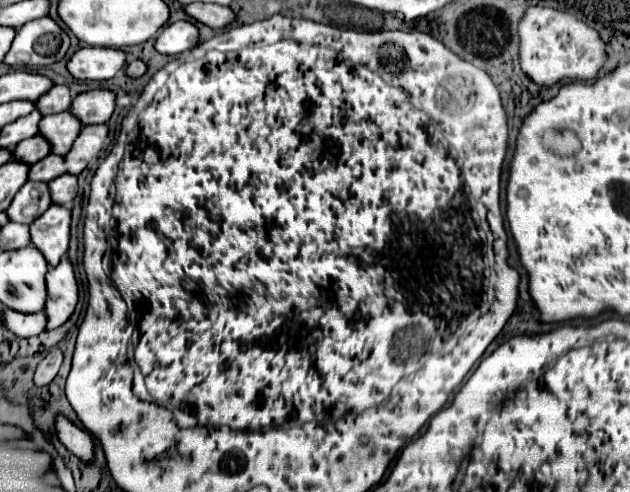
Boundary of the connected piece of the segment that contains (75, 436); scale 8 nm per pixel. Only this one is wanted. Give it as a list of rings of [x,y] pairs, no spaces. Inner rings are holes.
[[[58,414],[56,416],[56,434],[58,440],[78,458],[82,460],[90,460],[92,458],[92,438],[86,430],[74,426],[72,420],[68,420],[66,416]]]

